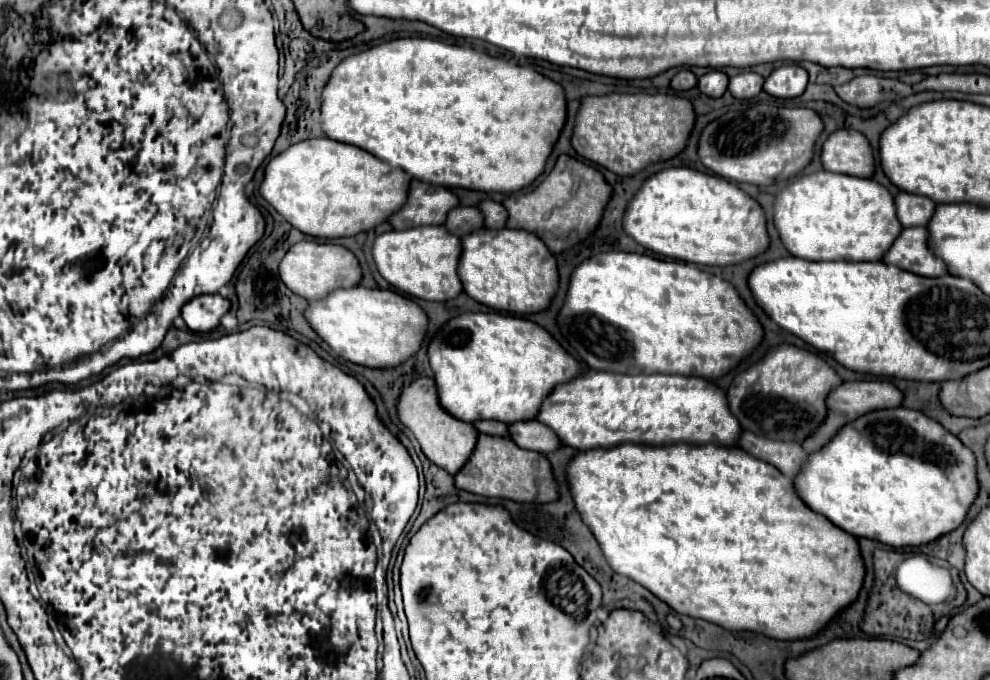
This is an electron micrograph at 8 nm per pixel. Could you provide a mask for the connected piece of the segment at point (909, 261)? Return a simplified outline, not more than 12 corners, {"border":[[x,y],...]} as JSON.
{"border":[[926,227],[904,229],[882,261],[922,277],[948,273]]}

